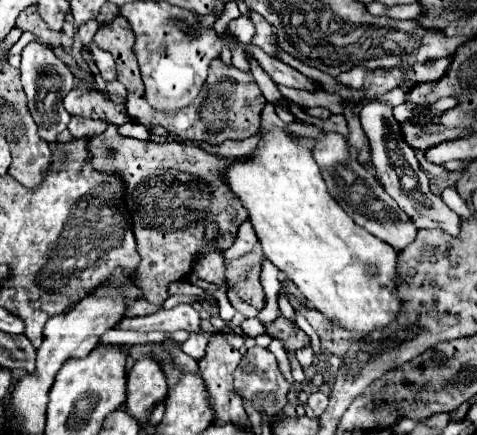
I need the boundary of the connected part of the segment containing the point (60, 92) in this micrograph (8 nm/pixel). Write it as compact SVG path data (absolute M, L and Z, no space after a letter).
M31 42L23 48L21 52L23 60L21 60L21 84L23 90L29 98L29 112L35 120L35 124L39 126L39 136L41 140L45 140L47 144L57 142L57 134L63 132L71 120L71 114L63 108L63 98L69 94L69 90L75 86L75 76L71 74L71 70L53 54L53 50Z

